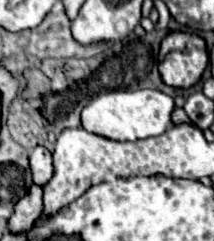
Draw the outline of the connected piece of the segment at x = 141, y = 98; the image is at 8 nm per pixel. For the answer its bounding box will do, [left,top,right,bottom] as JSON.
[82,90,176,142]

